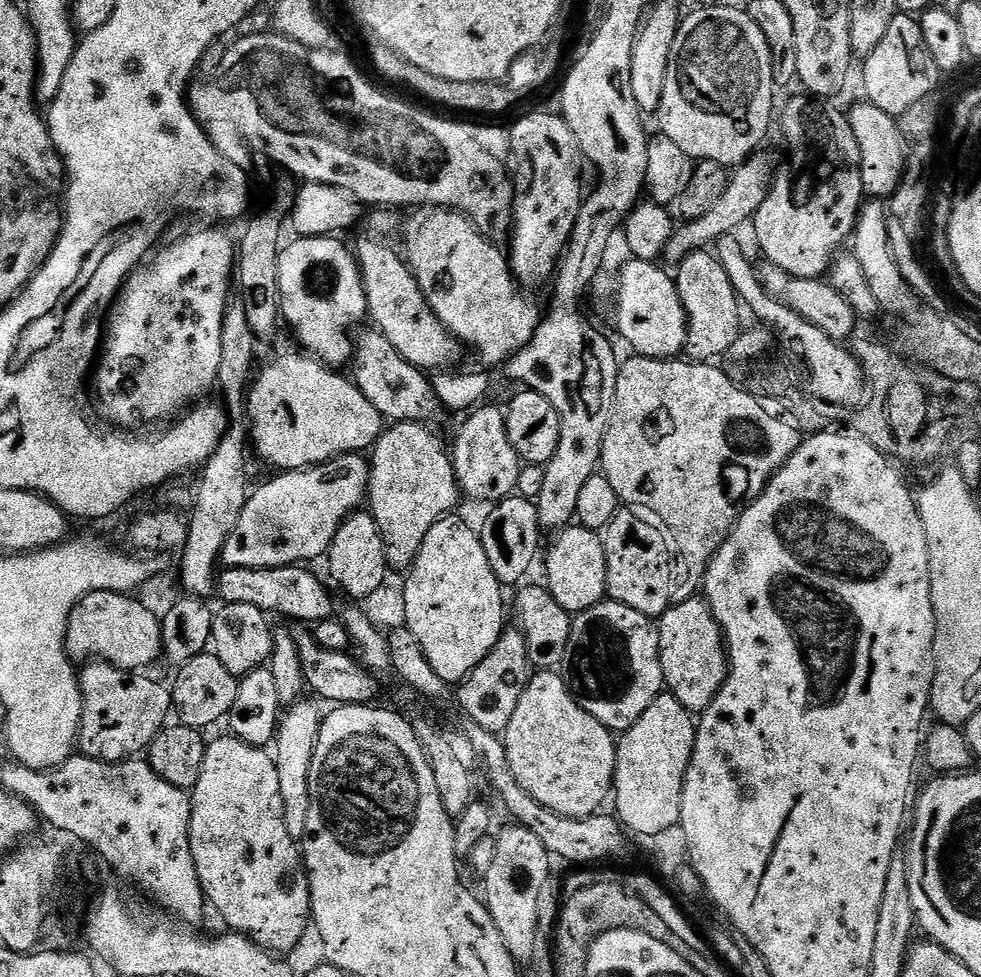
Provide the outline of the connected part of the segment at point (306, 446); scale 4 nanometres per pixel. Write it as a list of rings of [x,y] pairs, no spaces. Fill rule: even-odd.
[[[303,351],[284,352],[269,368],[259,369],[247,393],[247,418],[250,421],[250,444],[276,470],[293,472],[324,464],[335,456],[360,454],[371,449],[384,433],[386,420],[370,404],[351,379],[339,376],[335,367],[322,364]]]

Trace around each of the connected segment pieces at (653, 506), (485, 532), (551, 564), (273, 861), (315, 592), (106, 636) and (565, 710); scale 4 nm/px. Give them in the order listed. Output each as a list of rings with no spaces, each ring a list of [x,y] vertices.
[[[639,354],[633,355],[631,358],[633,360],[623,361],[620,364],[612,421],[609,422],[604,435],[604,445],[600,455],[602,475],[610,482],[610,486],[614,486],[618,498],[625,505],[635,506],[637,509],[655,516],[660,521],[678,553],[679,563],[681,560],[688,567],[690,575],[700,578],[703,577],[704,571],[708,569],[708,563],[712,561],[716,551],[726,542],[729,532],[739,520],[742,505],[745,501],[751,502],[757,496],[763,494],[764,488],[770,483],[777,470],[798,450],[802,432],[787,419],[777,416],[775,412],[769,412],[759,400],[755,400],[750,393],[739,388],[724,373],[723,367],[717,366],[715,363],[689,362],[684,358],[656,360],[652,356],[641,356]]]
[[[518,494],[499,501],[493,508],[484,522],[484,528],[481,527],[481,540],[495,576],[503,587],[510,588],[510,585],[522,582],[520,580],[529,572],[540,552],[540,519],[535,503]]]
[[[569,526],[559,533],[548,552],[546,587],[570,614],[584,612],[601,603],[608,590],[608,567],[604,541],[599,531],[583,526]]]
[[[225,734],[221,740],[216,740],[204,749],[204,765],[202,774],[198,778],[195,788],[191,789],[192,821],[190,822],[190,850],[194,858],[194,866],[198,870],[200,885],[204,887],[204,894],[209,905],[216,907],[216,912],[228,923],[227,927],[241,936],[248,936],[258,946],[268,949],[273,954],[288,954],[299,944],[303,932],[310,925],[312,911],[312,895],[308,889],[308,873],[304,867],[301,849],[297,841],[293,840],[290,830],[286,830],[284,817],[284,803],[282,802],[282,786],[278,786],[278,770],[276,761],[265,749],[255,748],[246,742],[237,740],[231,734]]]
[[[282,566],[281,568],[224,568],[216,577],[215,595],[221,596],[224,604],[241,604],[242,606],[258,606],[265,614],[277,612],[280,616],[285,616],[288,620],[300,620],[301,625],[315,626],[324,620],[333,619],[332,596],[328,593],[328,588],[311,572],[311,567]]]
[[[88,592],[68,615],[64,648],[73,662],[97,660],[136,674],[161,659],[164,650],[161,623],[160,618],[146,610],[140,598],[123,592]]]
[[[540,670],[535,675],[529,679],[522,702],[518,702],[518,710],[514,710],[514,718],[510,718],[510,726],[502,734],[510,770],[514,778],[518,778],[518,786],[522,786],[530,798],[538,801],[540,807],[579,820],[597,815],[607,800],[609,803],[614,788],[617,741],[605,724],[582,710],[563,675],[552,670]]]

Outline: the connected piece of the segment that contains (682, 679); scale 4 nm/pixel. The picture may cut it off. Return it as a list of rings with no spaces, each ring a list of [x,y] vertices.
[[[703,598],[673,603],[672,607],[659,617],[660,665],[664,671],[667,691],[686,710],[703,714],[714,702],[728,678],[729,659],[720,623],[708,609]]]

